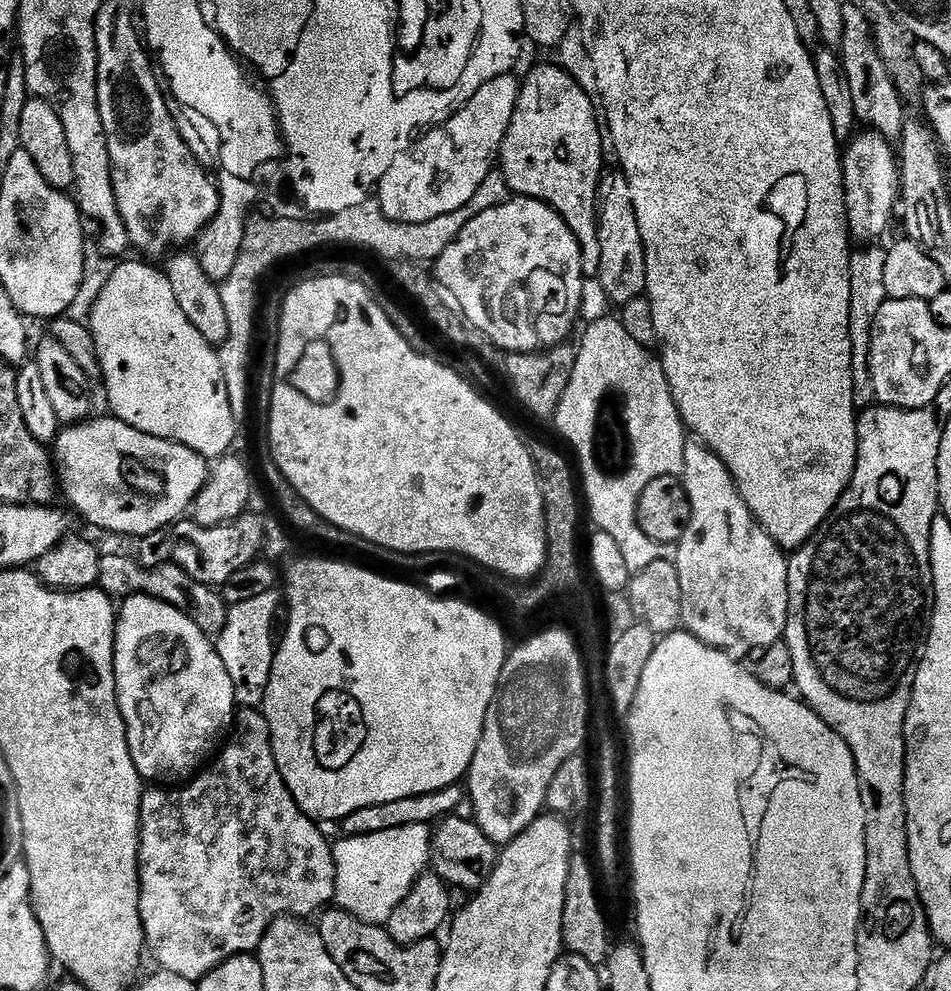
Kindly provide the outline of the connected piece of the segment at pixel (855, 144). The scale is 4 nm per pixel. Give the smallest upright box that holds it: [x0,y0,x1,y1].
[842,130,902,242]

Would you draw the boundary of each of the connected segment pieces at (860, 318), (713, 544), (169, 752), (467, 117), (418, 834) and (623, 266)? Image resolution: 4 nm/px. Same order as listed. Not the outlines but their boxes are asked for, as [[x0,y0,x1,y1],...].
[[850,246,889,409],[676,442,788,658],[114,596,238,786],[378,74,521,224],[332,824,433,925],[598,170,648,306]]

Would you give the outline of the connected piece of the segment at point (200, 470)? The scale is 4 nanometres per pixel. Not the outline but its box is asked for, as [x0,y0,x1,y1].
[54,418,209,538]

